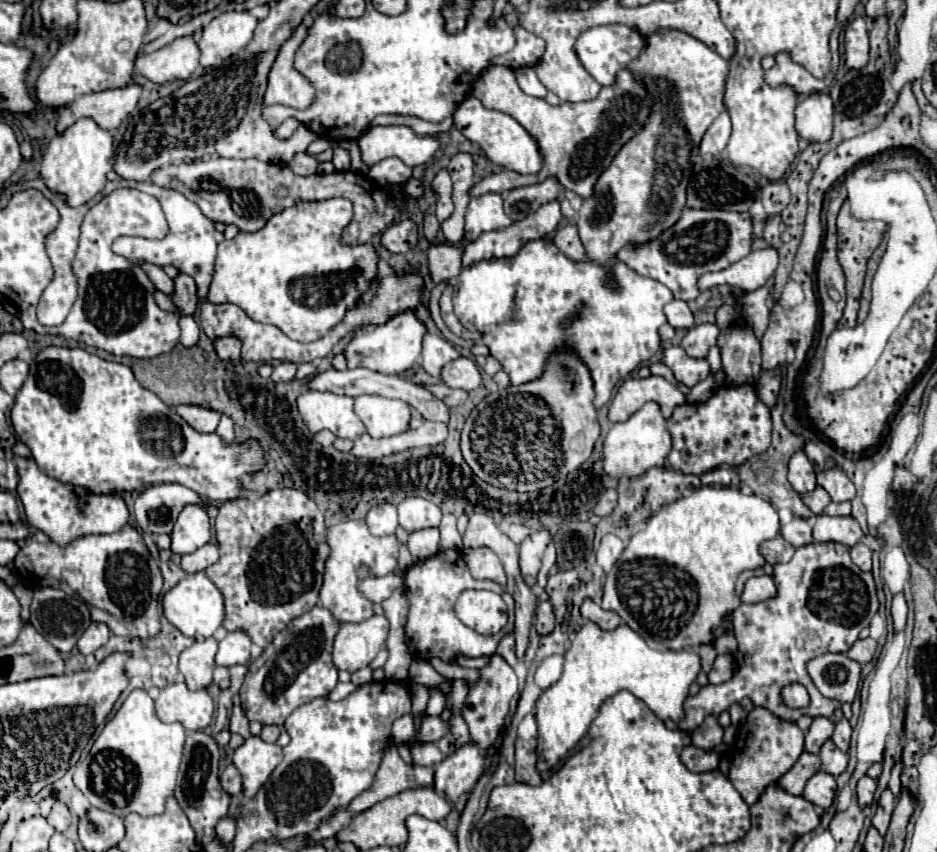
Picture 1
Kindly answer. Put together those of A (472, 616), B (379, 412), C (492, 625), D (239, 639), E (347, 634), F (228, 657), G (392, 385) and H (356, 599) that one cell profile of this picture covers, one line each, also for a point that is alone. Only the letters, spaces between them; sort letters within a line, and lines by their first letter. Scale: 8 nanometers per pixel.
A C
B
D F
E
G
H

